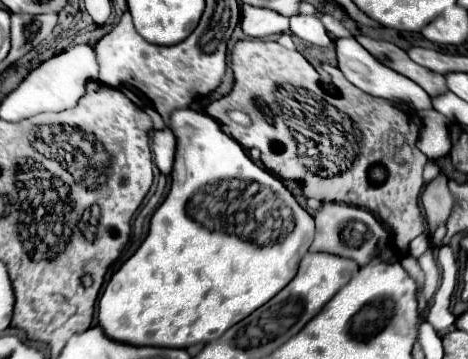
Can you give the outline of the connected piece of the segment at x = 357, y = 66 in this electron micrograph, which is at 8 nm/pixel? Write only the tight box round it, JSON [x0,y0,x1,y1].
[336,37,432,111]

